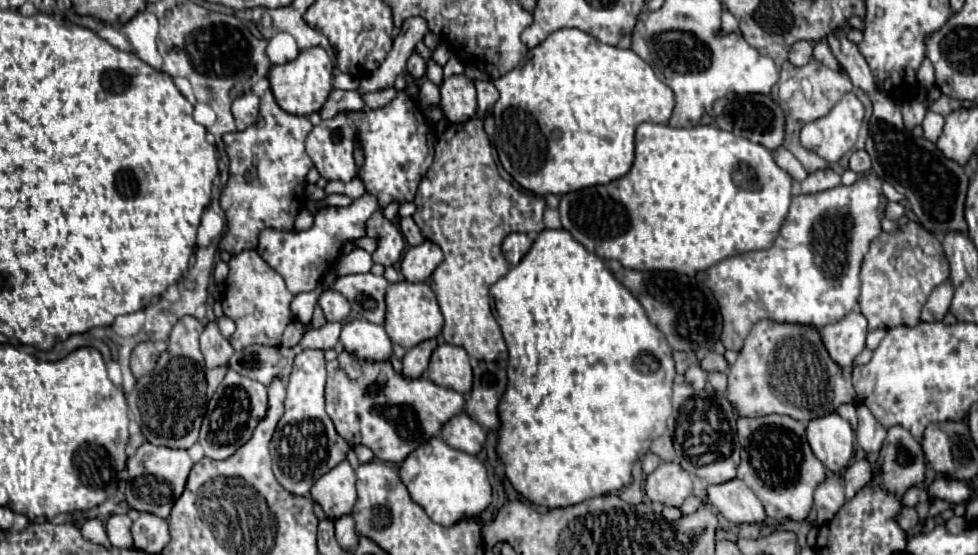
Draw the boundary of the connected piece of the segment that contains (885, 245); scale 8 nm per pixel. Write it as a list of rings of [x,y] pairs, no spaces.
[[[908,221],[894,233],[882,231],[864,255],[860,281],[860,311],[868,319],[868,331],[892,329],[898,325],[914,327],[930,291],[944,283],[944,265],[948,259],[940,241],[922,229],[916,221]]]

